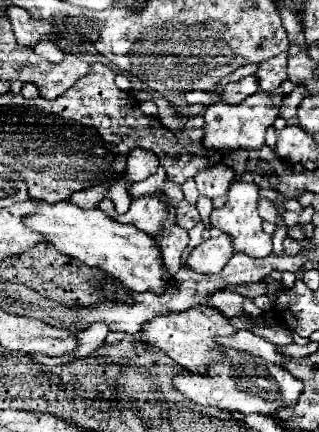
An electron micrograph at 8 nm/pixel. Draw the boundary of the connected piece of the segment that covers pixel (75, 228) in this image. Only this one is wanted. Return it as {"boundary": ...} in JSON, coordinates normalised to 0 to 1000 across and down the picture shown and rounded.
{"boundary":[[[125,472],[125,491],[88,500],[88,528],[132,537],[150,560],[163,560],[194,588],[213,588],[276,616],[301,616],[320,630],[357,639],[395,667],[420,676],[483,676],[508,681],[545,662],[545,644],[514,616],[502,569],[414,519],[376,519],[370,509],[332,500],[320,486],[251,486],[232,472]]]}

